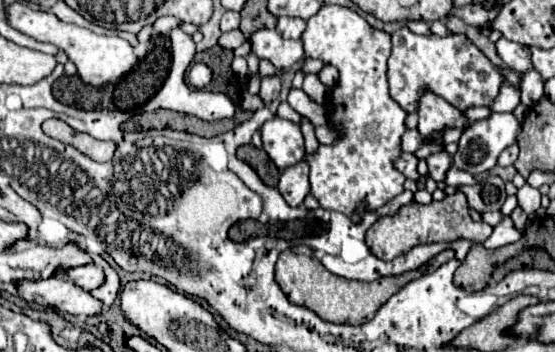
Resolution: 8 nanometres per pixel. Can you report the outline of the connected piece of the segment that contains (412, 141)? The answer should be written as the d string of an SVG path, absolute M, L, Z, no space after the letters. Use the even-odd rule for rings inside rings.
M409 129L409 131L405 133L405 137L403 137L401 147L403 147L403 151L407 151L407 153L415 153L421 145L425 145L425 143L431 141L431 139L439 139L443 133L445 133L445 129L443 129L443 131L435 131L435 133L427 135L427 137L423 137L417 129Z

